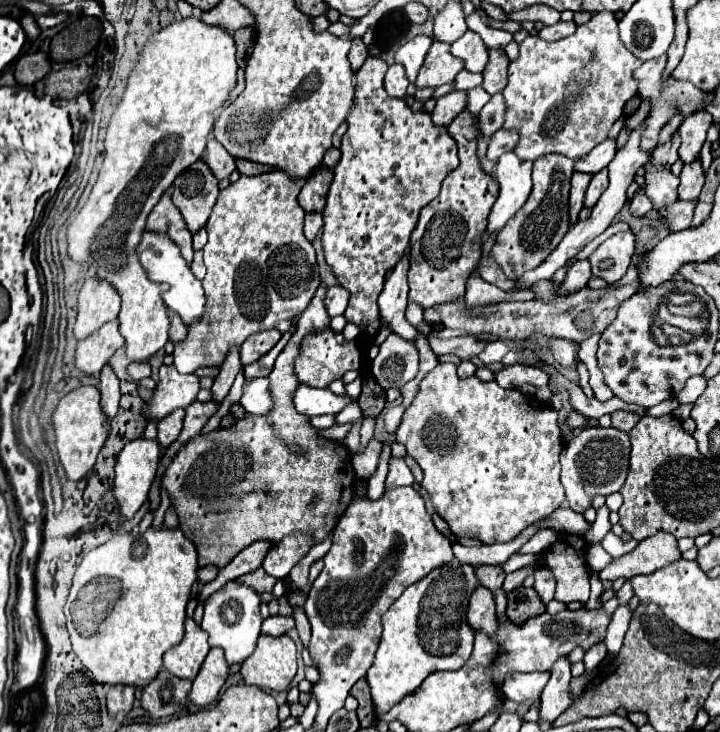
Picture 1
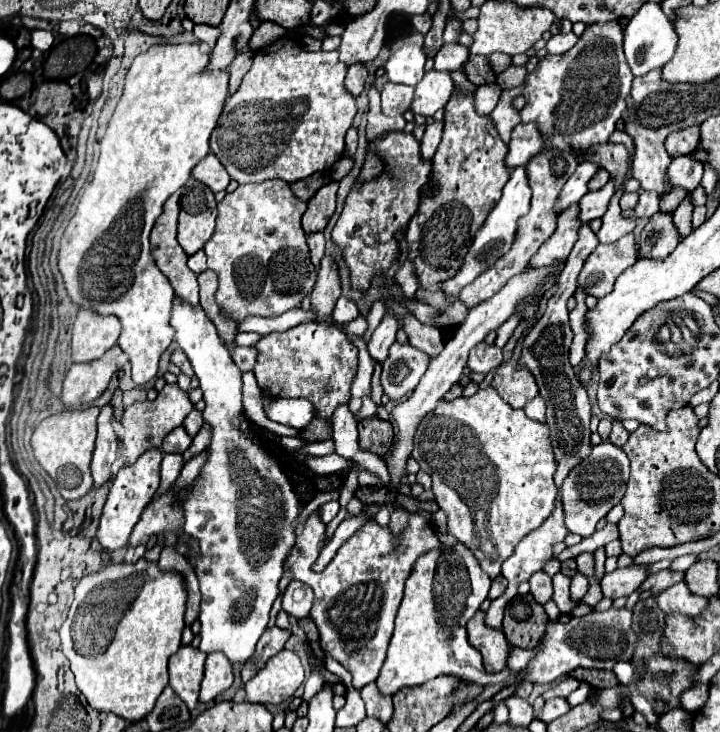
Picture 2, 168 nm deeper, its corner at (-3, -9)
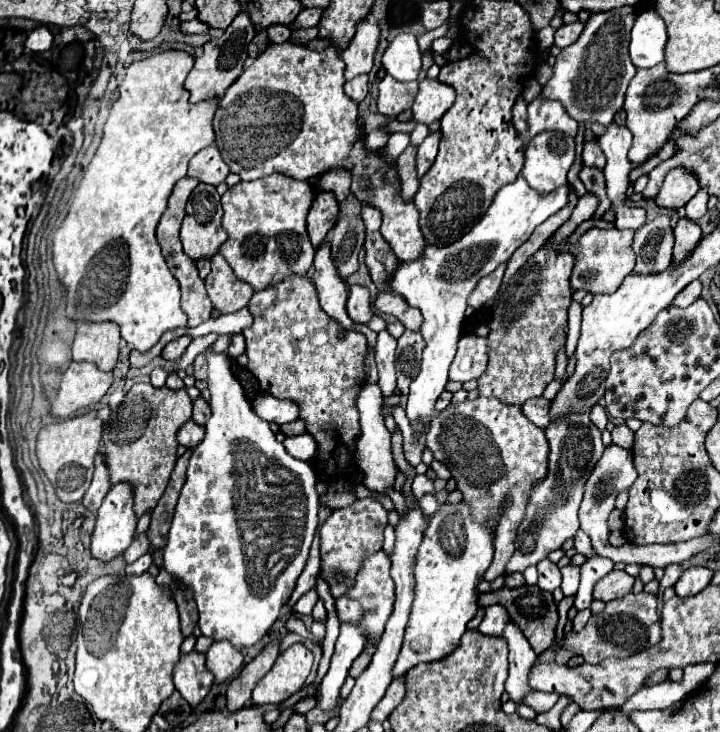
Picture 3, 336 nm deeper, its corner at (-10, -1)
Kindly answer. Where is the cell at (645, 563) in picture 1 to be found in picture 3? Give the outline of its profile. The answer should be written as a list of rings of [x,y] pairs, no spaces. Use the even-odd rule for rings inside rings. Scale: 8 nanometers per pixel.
[[[611,571],[605,577],[601,577],[593,589],[593,599],[601,601],[611,601],[627,595],[635,583],[635,577],[629,575],[627,571]]]

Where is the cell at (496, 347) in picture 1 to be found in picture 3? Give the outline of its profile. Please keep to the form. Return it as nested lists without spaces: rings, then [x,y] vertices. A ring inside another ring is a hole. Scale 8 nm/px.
[[[463,335],[459,339],[459,349],[449,369],[449,379],[461,383],[469,379],[477,379],[487,369],[487,361],[489,361],[487,337]]]

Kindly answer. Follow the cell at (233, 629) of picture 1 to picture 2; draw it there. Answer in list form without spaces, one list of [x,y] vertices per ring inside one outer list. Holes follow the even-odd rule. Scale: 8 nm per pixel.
[[[174,299],[172,309],[172,327],[176,329],[176,343],[190,359],[194,375],[200,381],[200,389],[204,393],[204,423],[212,429],[212,439],[208,445],[206,463],[200,469],[200,475],[192,483],[186,499],[182,501],[184,511],[184,525],[176,537],[170,539],[170,545],[192,561],[202,593],[202,607],[200,607],[200,649],[204,653],[222,651],[232,663],[246,663],[264,633],[270,609],[274,599],[278,597],[280,589],[278,583],[284,575],[284,563],[290,555],[290,549],[296,543],[296,527],[294,521],[300,515],[300,499],[292,489],[290,477],[284,469],[240,429],[240,411],[242,411],[242,373],[236,369],[224,341],[220,341],[216,327],[206,317],[204,309],[194,309],[192,305]],[[192,537],[198,541],[200,551],[196,553],[188,539]]]

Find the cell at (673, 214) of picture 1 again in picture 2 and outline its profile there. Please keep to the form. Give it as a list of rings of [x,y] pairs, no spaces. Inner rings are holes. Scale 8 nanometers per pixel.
[[[656,213],[650,223],[642,229],[642,239],[638,247],[638,259],[658,259],[668,257],[678,245],[678,233],[672,225],[672,215]]]

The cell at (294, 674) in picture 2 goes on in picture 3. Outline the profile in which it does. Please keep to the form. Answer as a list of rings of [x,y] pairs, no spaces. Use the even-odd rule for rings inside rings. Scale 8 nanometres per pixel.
[[[303,643],[291,645],[277,657],[271,671],[255,685],[253,703],[283,703],[293,693],[303,689],[311,665],[313,653]]]

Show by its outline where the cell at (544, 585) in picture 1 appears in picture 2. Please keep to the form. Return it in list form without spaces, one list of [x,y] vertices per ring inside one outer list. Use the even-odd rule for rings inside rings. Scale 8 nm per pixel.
[[[536,571],[532,577],[530,577],[530,593],[534,595],[534,599],[544,605],[546,601],[552,599],[552,579],[544,573],[544,571]]]

